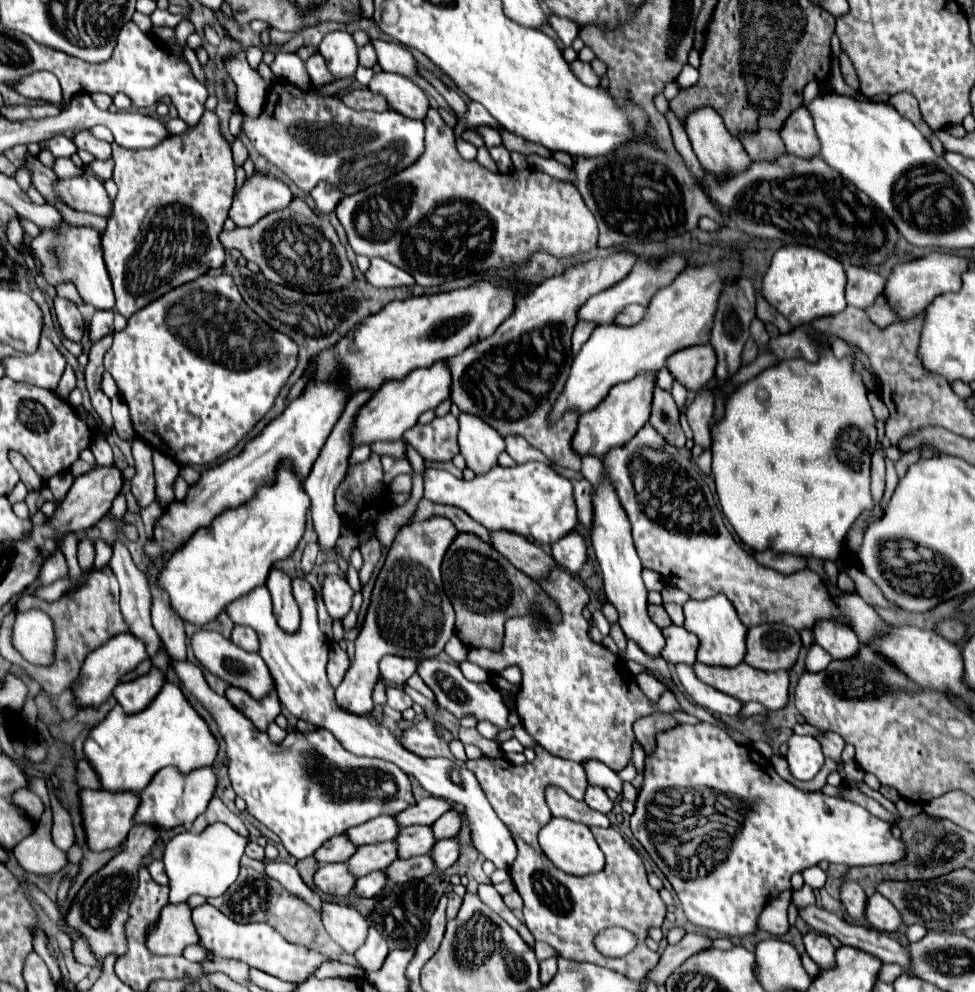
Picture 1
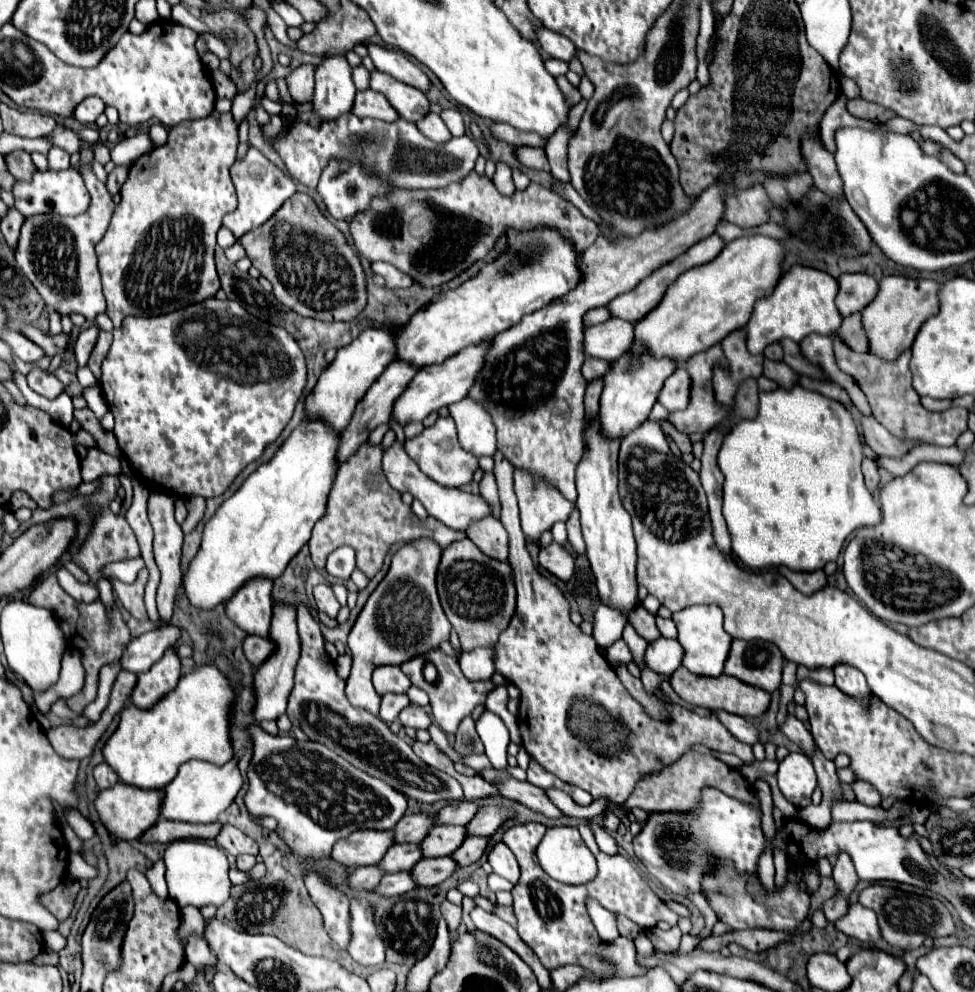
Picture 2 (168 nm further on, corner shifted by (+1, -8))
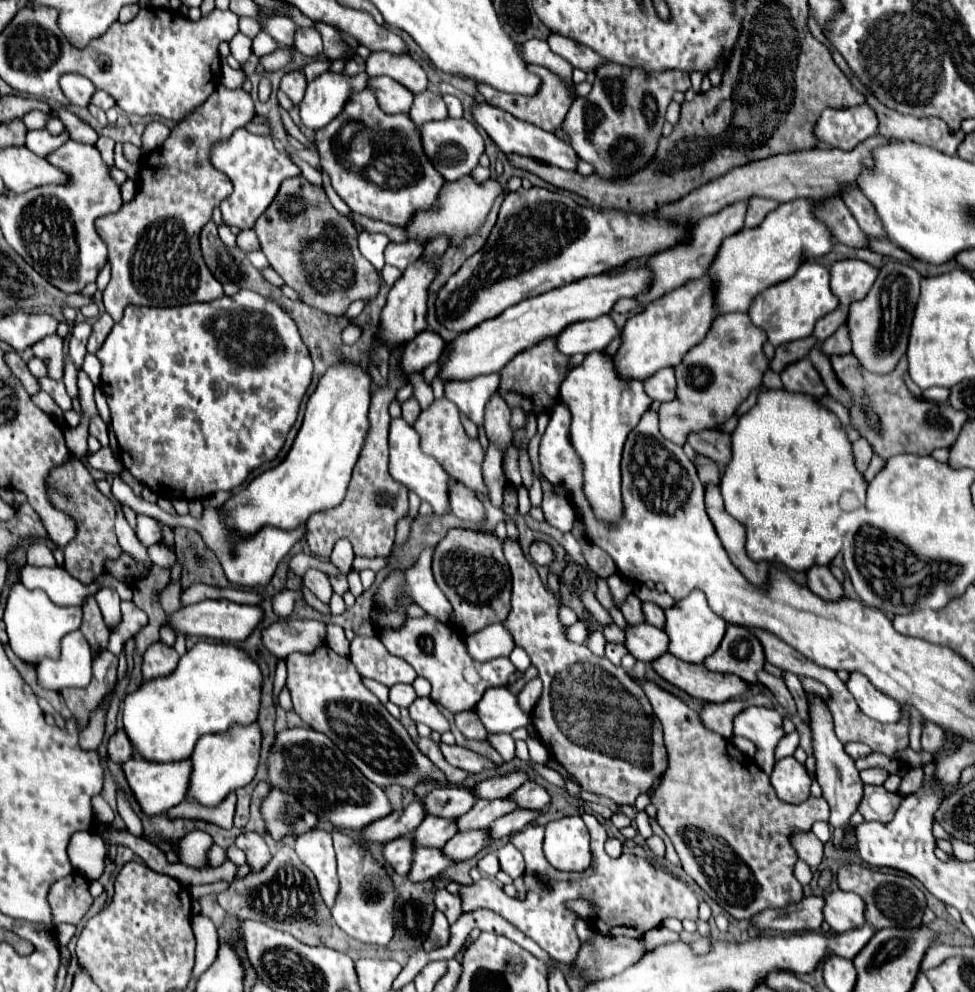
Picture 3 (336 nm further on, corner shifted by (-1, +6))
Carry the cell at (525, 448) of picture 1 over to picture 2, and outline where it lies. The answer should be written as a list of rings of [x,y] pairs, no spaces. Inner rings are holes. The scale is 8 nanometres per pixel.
[[[515,468],[515,494],[521,510],[523,532],[531,538],[539,538],[543,530],[549,530],[553,522],[567,520],[573,504],[547,480],[531,480],[531,472],[519,472]]]

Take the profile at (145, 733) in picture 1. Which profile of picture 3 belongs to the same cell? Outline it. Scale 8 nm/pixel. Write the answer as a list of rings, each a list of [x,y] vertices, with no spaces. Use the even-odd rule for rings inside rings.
[[[197,642],[191,650],[181,656],[179,666],[173,674],[165,678],[153,678],[139,686],[123,700],[123,724],[129,740],[135,746],[135,752],[141,758],[153,762],[175,762],[191,756],[193,746],[205,734],[227,732],[231,724],[251,724],[257,720],[261,704],[261,686],[263,674],[259,664],[235,644],[217,644],[217,642]]]

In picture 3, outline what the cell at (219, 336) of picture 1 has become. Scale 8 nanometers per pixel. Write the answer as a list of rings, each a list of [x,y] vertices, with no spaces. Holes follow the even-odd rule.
[[[241,290],[233,298],[223,296],[213,302],[195,302],[175,308],[127,306],[125,316],[121,318],[121,322],[113,326],[113,330],[109,332],[107,340],[103,342],[101,350],[97,350],[95,356],[103,364],[99,386],[107,396],[107,404],[111,410],[111,426],[119,442],[119,454],[123,466],[155,494],[165,498],[183,498],[183,500],[201,500],[219,490],[233,490],[241,486],[247,480],[247,476],[253,470],[257,470],[261,464],[277,458],[277,454],[285,444],[287,432],[297,420],[301,400],[311,384],[311,374],[313,374],[313,362],[309,350],[305,350],[305,344],[297,332],[295,322],[279,304],[251,290]]]

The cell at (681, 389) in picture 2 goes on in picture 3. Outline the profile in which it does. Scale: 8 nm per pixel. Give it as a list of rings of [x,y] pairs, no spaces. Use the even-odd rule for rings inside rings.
[[[663,368],[643,382],[645,394],[655,402],[669,402],[675,398],[675,372],[673,368]]]

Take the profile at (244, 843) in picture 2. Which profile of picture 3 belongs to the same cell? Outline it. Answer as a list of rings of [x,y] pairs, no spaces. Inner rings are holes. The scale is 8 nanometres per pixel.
[[[245,832],[245,834],[237,836],[235,846],[245,852],[247,866],[251,868],[251,872],[261,872],[273,858],[265,840],[253,832]]]

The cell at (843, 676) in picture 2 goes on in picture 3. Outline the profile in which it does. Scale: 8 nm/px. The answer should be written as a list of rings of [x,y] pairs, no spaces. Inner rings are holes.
[[[849,674],[847,688],[865,716],[875,718],[881,724],[893,724],[903,718],[903,706],[899,702],[893,702],[893,698],[881,694],[863,674]]]

